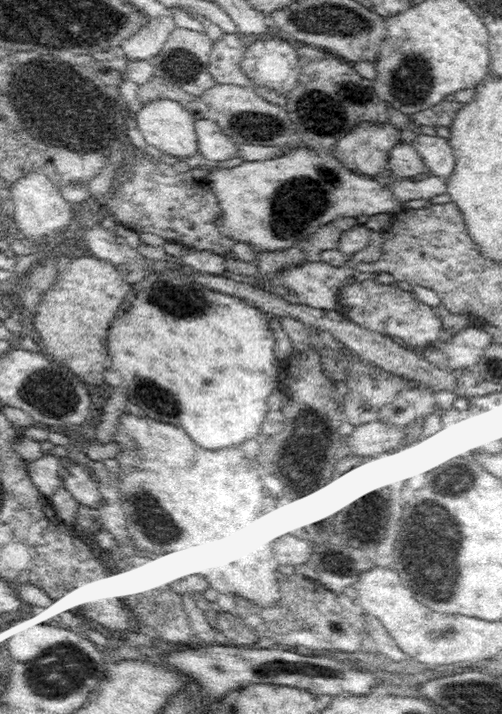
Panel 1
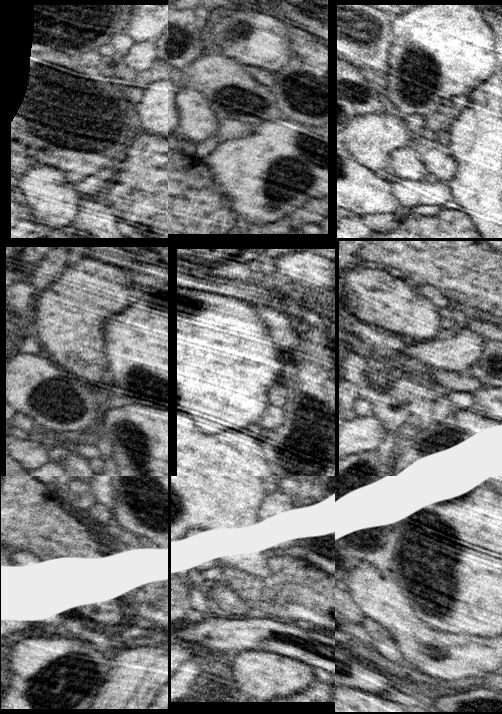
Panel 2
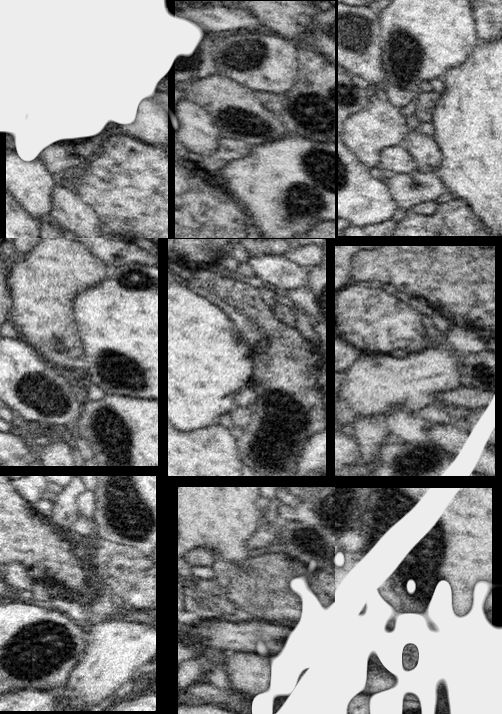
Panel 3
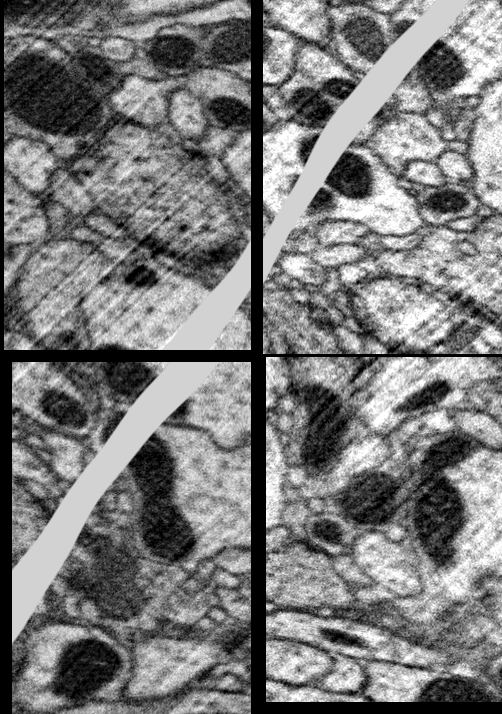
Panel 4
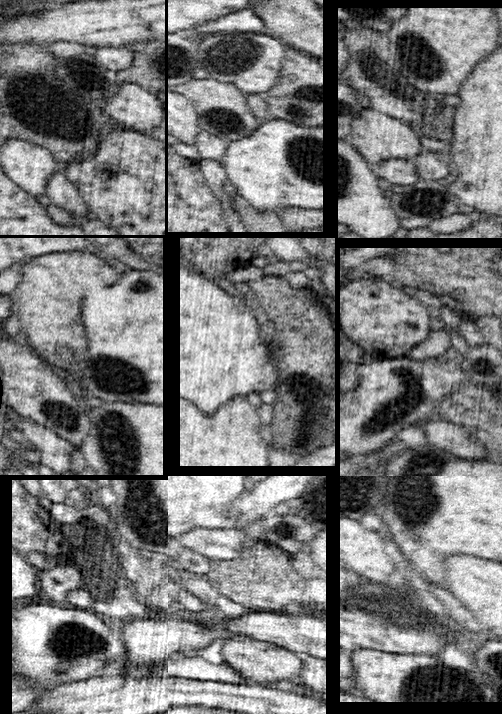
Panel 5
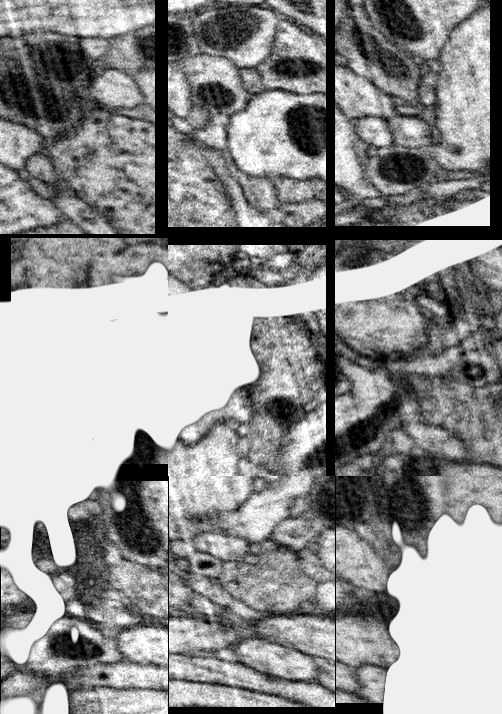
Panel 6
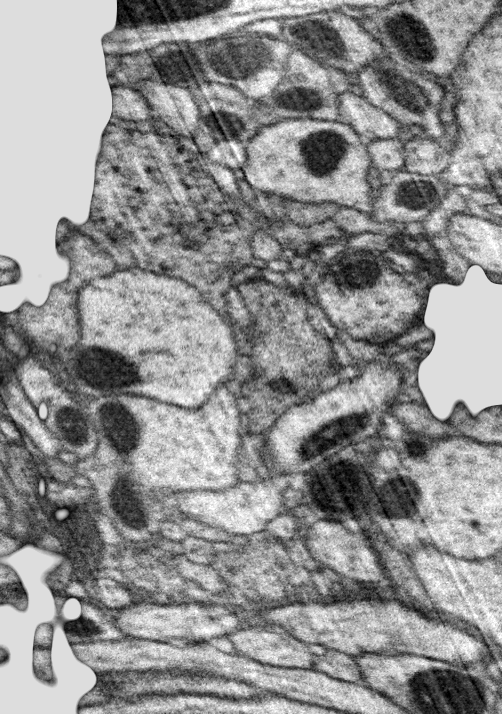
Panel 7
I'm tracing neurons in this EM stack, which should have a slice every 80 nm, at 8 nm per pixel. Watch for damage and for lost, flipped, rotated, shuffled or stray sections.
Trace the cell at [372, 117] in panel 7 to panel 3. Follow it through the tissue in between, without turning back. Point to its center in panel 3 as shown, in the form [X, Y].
[366, 134]

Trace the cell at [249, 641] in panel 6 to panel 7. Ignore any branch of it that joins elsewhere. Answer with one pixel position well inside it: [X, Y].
[283, 651]

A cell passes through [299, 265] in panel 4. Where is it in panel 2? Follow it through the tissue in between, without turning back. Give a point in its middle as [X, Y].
[315, 271]

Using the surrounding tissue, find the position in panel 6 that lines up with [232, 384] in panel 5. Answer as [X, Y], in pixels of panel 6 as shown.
[216, 420]

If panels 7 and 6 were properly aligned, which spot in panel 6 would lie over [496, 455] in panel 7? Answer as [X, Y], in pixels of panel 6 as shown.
[499, 474]

